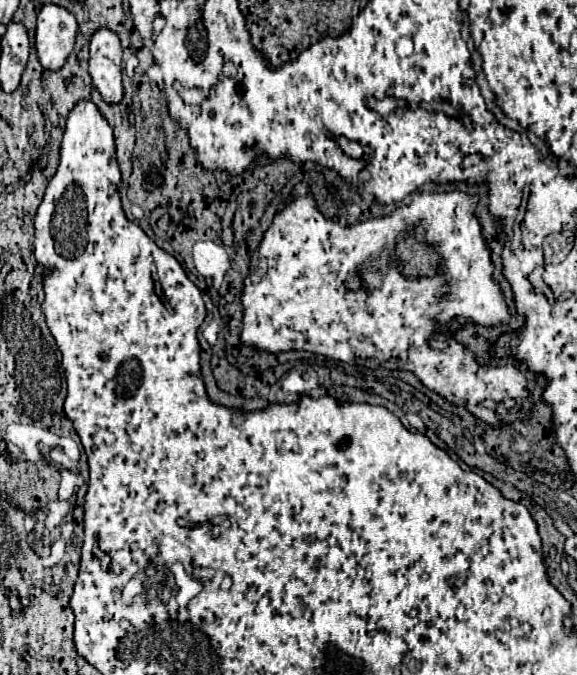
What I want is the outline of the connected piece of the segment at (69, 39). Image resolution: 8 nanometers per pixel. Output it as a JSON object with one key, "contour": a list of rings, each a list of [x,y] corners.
{"contour":[[[44,4],[38,12],[36,50],[40,64],[48,70],[58,70],[74,48],[78,32],[76,18],[70,10],[58,4]]]}

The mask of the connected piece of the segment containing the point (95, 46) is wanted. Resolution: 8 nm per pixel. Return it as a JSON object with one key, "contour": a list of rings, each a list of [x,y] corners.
{"contour":[[[100,28],[90,40],[90,76],[106,102],[122,98],[122,46],[110,28]]]}

